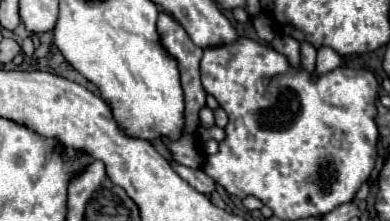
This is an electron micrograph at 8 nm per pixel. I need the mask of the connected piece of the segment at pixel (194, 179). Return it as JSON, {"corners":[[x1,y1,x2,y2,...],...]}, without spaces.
{"corners":[[172,160,170,164,172,164,174,172,178,172,178,176,182,176,182,178,184,178,192,188,196,188,198,192,202,192,202,194,210,194,210,192,214,192,214,188,216,188,216,180,210,178,208,174,204,174,202,170,192,170,192,168,188,168,188,166,178,164,176,160]]}

